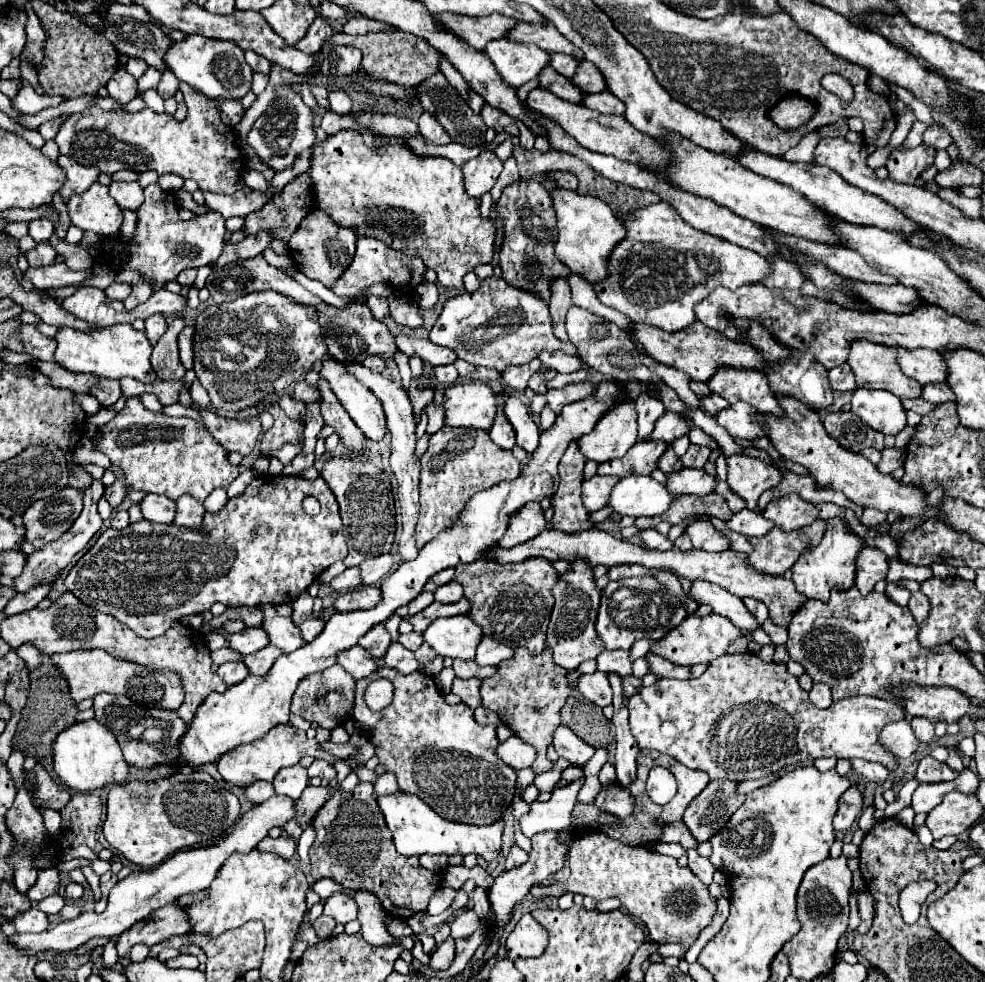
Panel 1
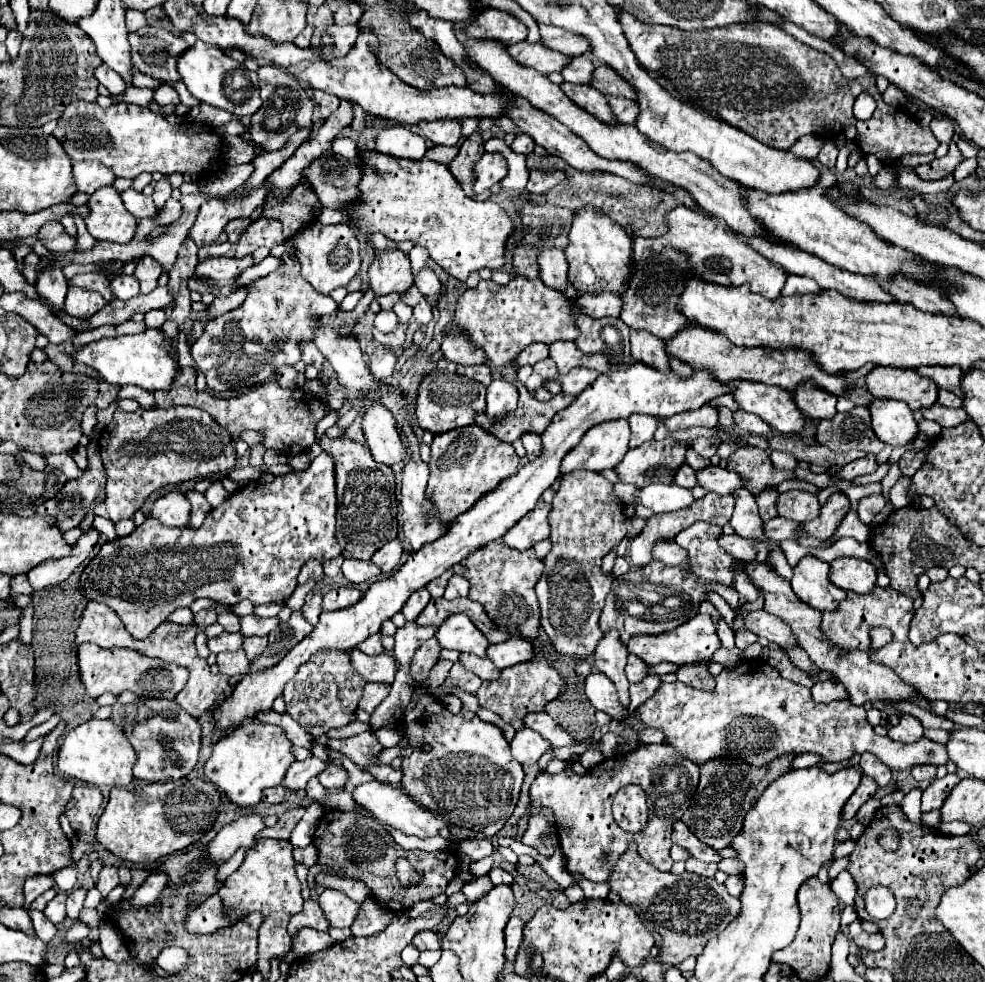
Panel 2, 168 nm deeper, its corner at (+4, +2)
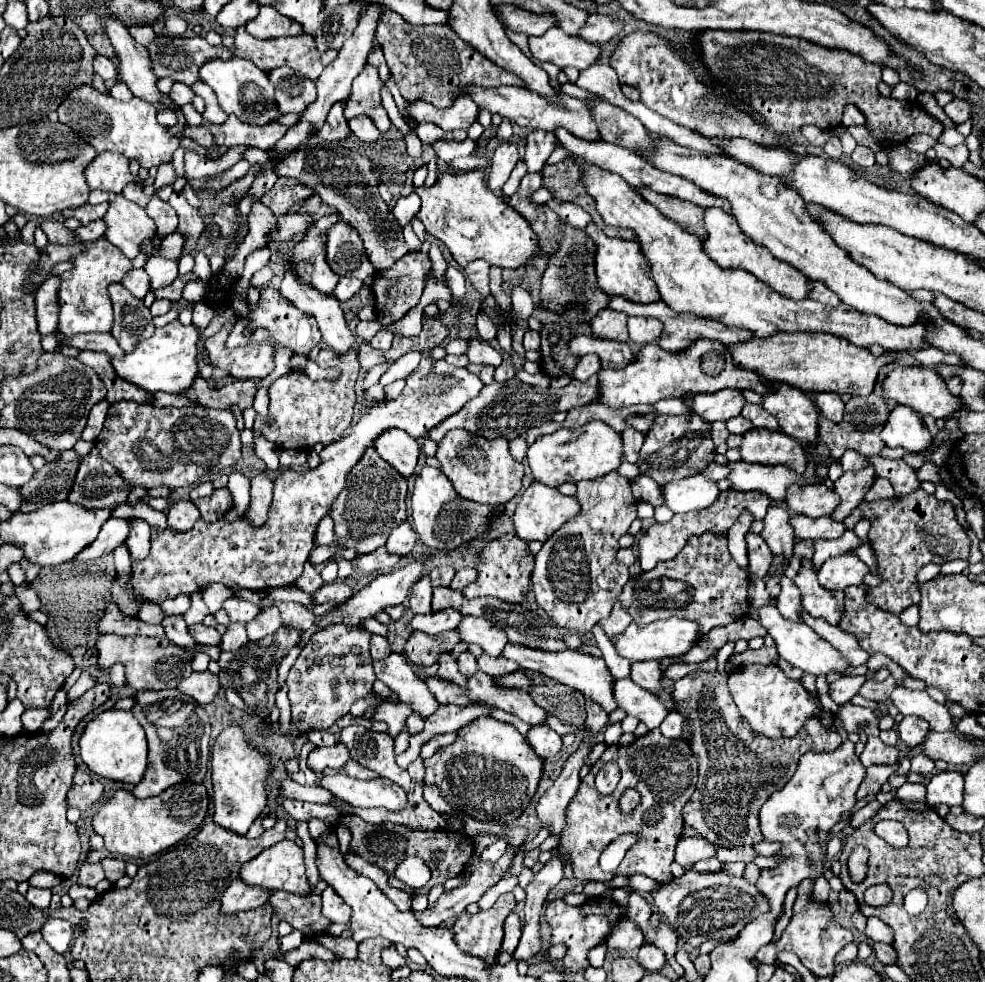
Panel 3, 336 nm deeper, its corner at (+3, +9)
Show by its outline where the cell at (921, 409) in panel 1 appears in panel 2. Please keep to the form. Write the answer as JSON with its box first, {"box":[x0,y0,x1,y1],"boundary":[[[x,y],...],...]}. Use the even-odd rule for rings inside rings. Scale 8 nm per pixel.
{"box":[921,403,969,427],"boundary":[[[935,403],[931,407],[923,407],[921,413],[923,413],[925,419],[937,421],[941,427],[955,427],[957,423],[963,423],[963,421],[969,419],[963,409],[947,409],[947,407],[939,405],[939,403]]]}

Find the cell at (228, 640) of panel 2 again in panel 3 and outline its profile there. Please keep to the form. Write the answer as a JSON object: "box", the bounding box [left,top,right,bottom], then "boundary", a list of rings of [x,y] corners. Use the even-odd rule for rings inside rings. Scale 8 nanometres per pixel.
{"box":[188,624,222,646],"boundary":[[[194,624],[194,626],[188,626],[188,632],[190,636],[200,642],[200,644],[210,644],[210,646],[218,646],[218,640],[222,638],[214,628],[208,628],[204,624]]]}

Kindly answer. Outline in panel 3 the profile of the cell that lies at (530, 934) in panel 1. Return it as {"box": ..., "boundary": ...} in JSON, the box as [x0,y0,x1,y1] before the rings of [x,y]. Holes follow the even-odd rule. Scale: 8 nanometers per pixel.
{"box":[496,912,522,964],"boundary":[[[512,912],[504,920],[504,938],[502,938],[502,944],[500,944],[500,950],[498,950],[498,956],[496,956],[498,964],[506,964],[506,962],[512,960],[512,954],[518,946],[520,936],[522,936],[522,924],[520,924],[520,918]]]}

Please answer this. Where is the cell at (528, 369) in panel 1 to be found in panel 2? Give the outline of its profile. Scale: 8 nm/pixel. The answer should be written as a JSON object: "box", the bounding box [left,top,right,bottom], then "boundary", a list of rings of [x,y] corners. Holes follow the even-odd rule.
{"box":[517,343,549,369],"boundary":[[[531,343],[529,347],[525,347],[525,351],[521,351],[517,355],[517,369],[523,365],[535,365],[537,361],[545,359],[549,355],[549,347],[545,347],[543,343]]]}

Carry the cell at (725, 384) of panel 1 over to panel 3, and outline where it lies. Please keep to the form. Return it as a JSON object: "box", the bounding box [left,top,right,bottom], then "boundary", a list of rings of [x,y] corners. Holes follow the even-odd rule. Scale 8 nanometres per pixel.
{"box":[762,382,820,444],"boundary":[[[774,382],[774,392],[764,396],[762,406],[776,416],[780,430],[802,444],[814,444],[818,438],[818,418],[820,412],[812,398],[790,386]]]}

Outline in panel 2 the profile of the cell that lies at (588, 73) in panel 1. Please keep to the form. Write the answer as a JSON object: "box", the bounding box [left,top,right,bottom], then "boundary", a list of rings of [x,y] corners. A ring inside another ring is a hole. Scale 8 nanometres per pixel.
{"box":[591,65,635,99],"boundary":[[[599,65],[593,71],[591,85],[597,91],[601,91],[603,95],[621,95],[621,97],[635,99],[635,89],[629,87],[627,83],[623,83],[623,79],[611,67],[607,67],[607,65]]]}

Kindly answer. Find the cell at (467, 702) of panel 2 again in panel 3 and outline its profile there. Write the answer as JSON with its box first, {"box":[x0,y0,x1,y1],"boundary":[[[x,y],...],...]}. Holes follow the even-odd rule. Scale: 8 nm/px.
{"box":[438,652,466,684],"boundary":[[[448,652],[438,658],[438,676],[442,676],[444,680],[458,680],[458,684],[466,684],[466,678],[458,672],[456,660]]]}

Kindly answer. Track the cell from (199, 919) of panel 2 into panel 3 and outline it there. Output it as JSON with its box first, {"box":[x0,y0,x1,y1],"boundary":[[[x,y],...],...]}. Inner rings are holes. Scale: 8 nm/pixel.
{"box":[222,878,272,914],"boundary":[[[236,878],[228,886],[228,890],[224,892],[222,912],[224,914],[234,914],[234,912],[240,912],[240,910],[258,908],[258,906],[266,904],[270,896],[272,896],[272,890],[254,888],[254,886],[248,886],[246,882],[242,882],[240,878]]]}

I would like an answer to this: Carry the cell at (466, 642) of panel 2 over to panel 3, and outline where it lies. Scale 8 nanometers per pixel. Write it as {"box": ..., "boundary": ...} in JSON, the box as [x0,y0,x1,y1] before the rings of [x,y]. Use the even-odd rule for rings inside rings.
{"box":[458,616,508,656],"boundary":[[[464,616],[464,620],[458,626],[458,632],[464,642],[482,646],[488,656],[500,656],[504,646],[508,644],[506,632],[496,628],[490,620],[484,620],[484,618]]]}

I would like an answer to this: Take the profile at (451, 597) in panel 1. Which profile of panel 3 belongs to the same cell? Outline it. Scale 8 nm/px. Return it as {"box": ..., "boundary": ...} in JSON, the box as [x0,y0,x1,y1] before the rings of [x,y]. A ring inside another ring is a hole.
{"box":[450,568,478,590],"boundary":[[[462,568],[462,570],[456,572],[456,576],[454,576],[450,588],[454,588],[454,590],[462,590],[462,588],[468,586],[470,582],[474,582],[476,578],[478,578],[478,572],[476,572],[474,568]]]}

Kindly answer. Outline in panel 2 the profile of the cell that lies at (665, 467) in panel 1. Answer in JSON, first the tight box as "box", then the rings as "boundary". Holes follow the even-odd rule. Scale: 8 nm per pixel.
{"box":[675,463,697,489],"boundary":[[[685,463],[685,465],[681,467],[681,477],[677,477],[675,483],[683,485],[683,487],[687,487],[687,489],[695,487],[695,485],[697,485],[697,481],[695,481],[695,471]]]}

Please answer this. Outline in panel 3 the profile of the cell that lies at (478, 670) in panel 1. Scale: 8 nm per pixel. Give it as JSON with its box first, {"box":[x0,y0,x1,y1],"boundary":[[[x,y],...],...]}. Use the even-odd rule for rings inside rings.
{"box":[478,654,520,678],"boundary":[[[482,654],[478,658],[478,670],[486,672],[488,676],[492,678],[498,678],[498,676],[506,676],[506,674],[512,674],[512,672],[518,672],[520,666],[516,662],[510,662],[506,658],[490,658],[486,654]]]}

